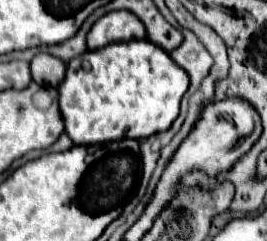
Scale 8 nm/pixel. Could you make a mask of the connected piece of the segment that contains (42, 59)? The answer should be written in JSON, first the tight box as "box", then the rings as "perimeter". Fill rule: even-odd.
{"box":[31,52,65,88],"perimeter":[[[39,52],[31,60],[31,78],[39,86],[57,88],[59,82],[63,82],[63,74],[65,74],[65,62],[61,62],[59,58],[55,58],[51,54]]]}

